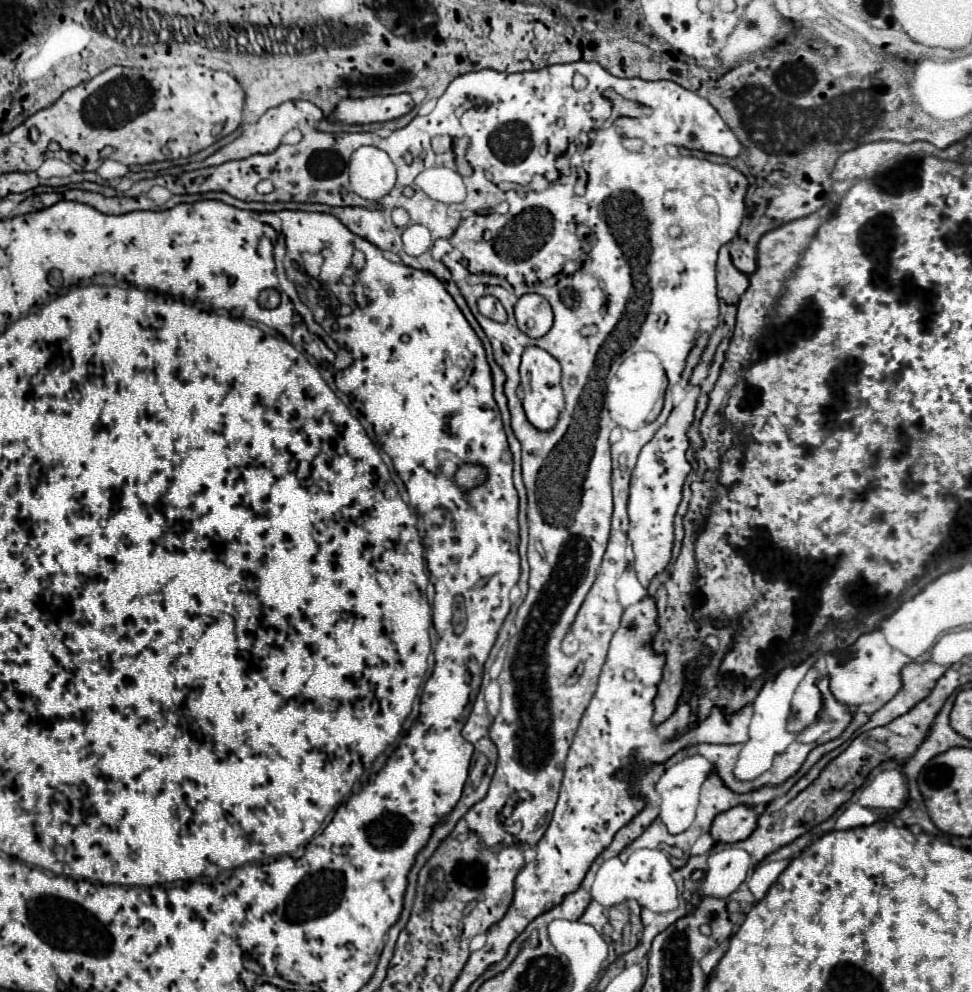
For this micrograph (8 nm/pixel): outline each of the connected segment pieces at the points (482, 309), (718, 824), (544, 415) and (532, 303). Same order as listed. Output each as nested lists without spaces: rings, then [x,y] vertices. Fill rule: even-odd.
[[[481,297],[477,301],[477,307],[479,307],[479,313],[497,321],[497,315],[507,315],[505,307],[501,305],[501,301],[497,297]]]
[[[739,805],[715,817],[711,825],[711,835],[719,843],[743,841],[757,829],[757,819],[759,819],[759,813],[755,813],[751,807]]]
[[[527,347],[523,353],[523,361],[521,361],[519,371],[521,371],[519,397],[523,399],[527,419],[537,429],[551,429],[551,425],[555,425],[555,421],[565,405],[563,391],[561,391],[561,365],[559,365],[559,361],[539,347]]]
[[[527,293],[515,305],[515,319],[525,335],[543,337],[553,325],[553,311],[545,297]]]

